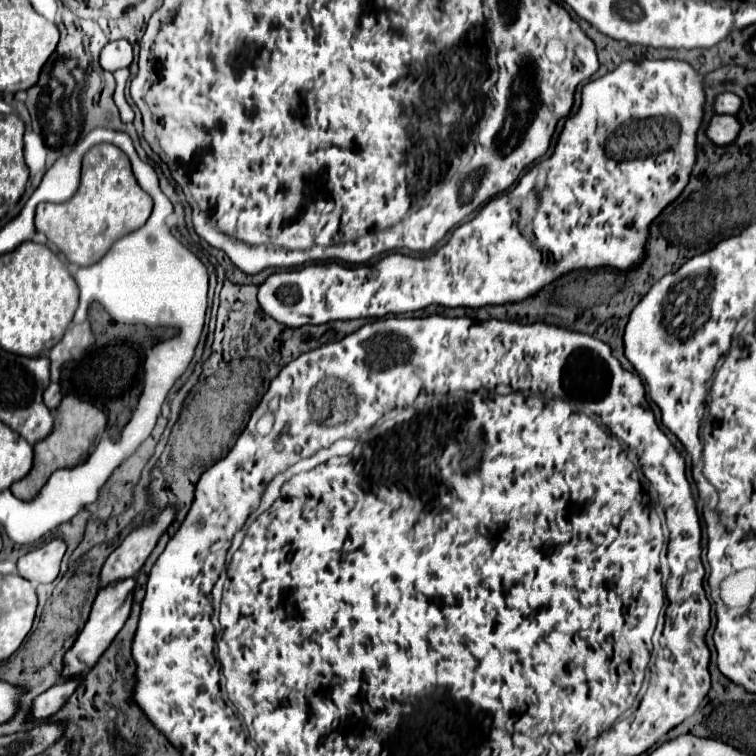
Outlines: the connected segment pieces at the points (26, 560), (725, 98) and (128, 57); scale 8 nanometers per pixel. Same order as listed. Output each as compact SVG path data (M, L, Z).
M60 538L46 542L44 546L24 554L18 560L18 574L32 584L54 582L60 572L60 562L66 552L66 544Z
M724 92L716 98L714 108L718 114L738 114L742 108L742 98L732 94L732 92Z
M128 40L108 42L100 54L100 64L108 72L116 72L120 68L128 68L132 64L132 46Z

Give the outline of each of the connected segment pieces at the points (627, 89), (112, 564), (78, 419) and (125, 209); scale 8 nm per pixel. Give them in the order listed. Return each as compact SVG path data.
M622 62L610 74L592 80L582 88L582 104L576 114L566 118L552 156L526 172L508 194L488 202L473 219L460 224L452 238L436 252L418 258L393 252L370 266L342 266L330 262L276 272L258 288L260 308L284 326L300 328L304 324L318 326L334 320L382 318L386 314L422 310L430 304L446 308L514 304L538 294L544 286L576 270L636 270L646 258L650 224L660 210L682 194L690 180L698 158L696 136L704 116L704 102L704 76L688 62Z
M166 508L156 516L156 524L140 526L130 536L126 536L126 540L104 562L100 572L100 588L136 576L140 566L144 566L146 558L154 550L160 532L164 532L172 524L172 520L174 510Z
M66 396L60 404L60 410L54 416L54 432L34 446L36 462L34 462L32 470L28 472L28 478L22 478L20 482L16 482L16 486L10 488L12 494L26 502L32 500L40 492L40 488L48 482L52 472L56 472L60 468L74 468L76 464L82 464L96 448L96 442L100 440L104 430L106 430L106 416L96 406L82 402L76 396Z
M98 144L90 152L86 152L82 160L82 182L78 192L64 204L38 204L36 208L36 230L46 234L46 238L74 264L90 266L98 262L108 248L120 240L122 236L142 228L152 212L152 198L138 186L128 156L112 146L112 144Z

